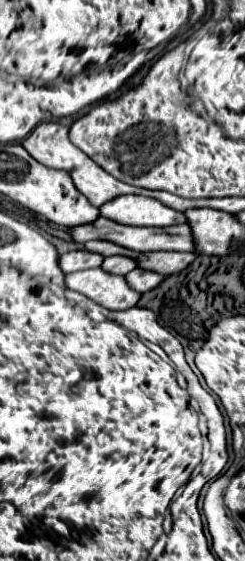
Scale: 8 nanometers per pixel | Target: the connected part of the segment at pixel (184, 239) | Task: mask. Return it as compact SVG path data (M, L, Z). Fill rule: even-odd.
M97 218L97 222L71 228L69 234L71 234L71 240L77 244L85 244L89 240L109 240L113 244L119 244L119 246L135 250L135 252L155 252L155 250L195 252L193 236L191 236L191 230L187 224L175 224L175 226L167 226L167 228L135 228L135 226L117 224L117 222L107 220L107 218Z

